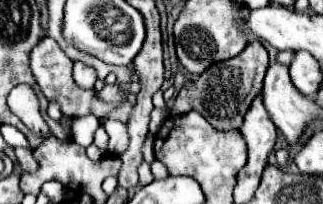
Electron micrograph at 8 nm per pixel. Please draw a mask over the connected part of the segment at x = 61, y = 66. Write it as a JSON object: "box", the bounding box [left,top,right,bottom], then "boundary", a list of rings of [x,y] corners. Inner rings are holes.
{"box":[30,37,116,119],"boundary":[[[44,37],[34,49],[32,49],[32,55],[30,55],[30,67],[32,67],[32,73],[36,77],[36,83],[40,85],[42,93],[46,95],[48,101],[58,101],[60,107],[62,107],[62,113],[64,115],[70,115],[70,117],[80,117],[80,115],[96,115],[98,119],[104,119],[108,117],[116,107],[114,105],[106,105],[102,101],[96,99],[96,91],[94,89],[80,89],[74,79],[72,79],[72,59],[62,51],[62,47],[50,39],[50,37]]]}

